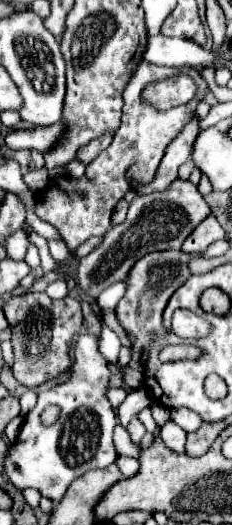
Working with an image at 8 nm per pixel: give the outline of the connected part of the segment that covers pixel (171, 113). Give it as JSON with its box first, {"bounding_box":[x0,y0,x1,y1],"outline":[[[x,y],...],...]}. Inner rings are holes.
{"bounding_box":[34,62,206,250],"outline":[[[142,62],[136,68],[136,72],[132,74],[132,78],[123,92],[122,124],[116,130],[112,144],[98,158],[94,158],[94,162],[90,162],[90,166],[86,166],[84,178],[66,176],[66,178],[50,180],[46,190],[40,192],[36,198],[36,204],[34,204],[36,214],[42,220],[50,222],[62,234],[62,238],[70,250],[74,250],[78,244],[86,242],[92,236],[104,236],[104,232],[112,226],[110,218],[112,218],[112,212],[114,212],[114,206],[118,204],[118,200],[122,200],[128,190],[138,190],[138,186],[146,186],[154,180],[154,174],[164,156],[166,146],[176,138],[176,134],[194,116],[194,110],[196,110],[198,102],[204,98],[204,92],[206,92],[206,80],[192,68],[162,68],[162,66],[154,66],[150,62]],[[174,74],[188,74],[194,78],[194,82],[198,86],[198,94],[194,96],[194,100],[190,100],[184,106],[166,110],[166,112],[158,112],[140,100],[140,92],[146,84],[150,84],[158,78],[162,80],[166,76],[174,76]]]}

